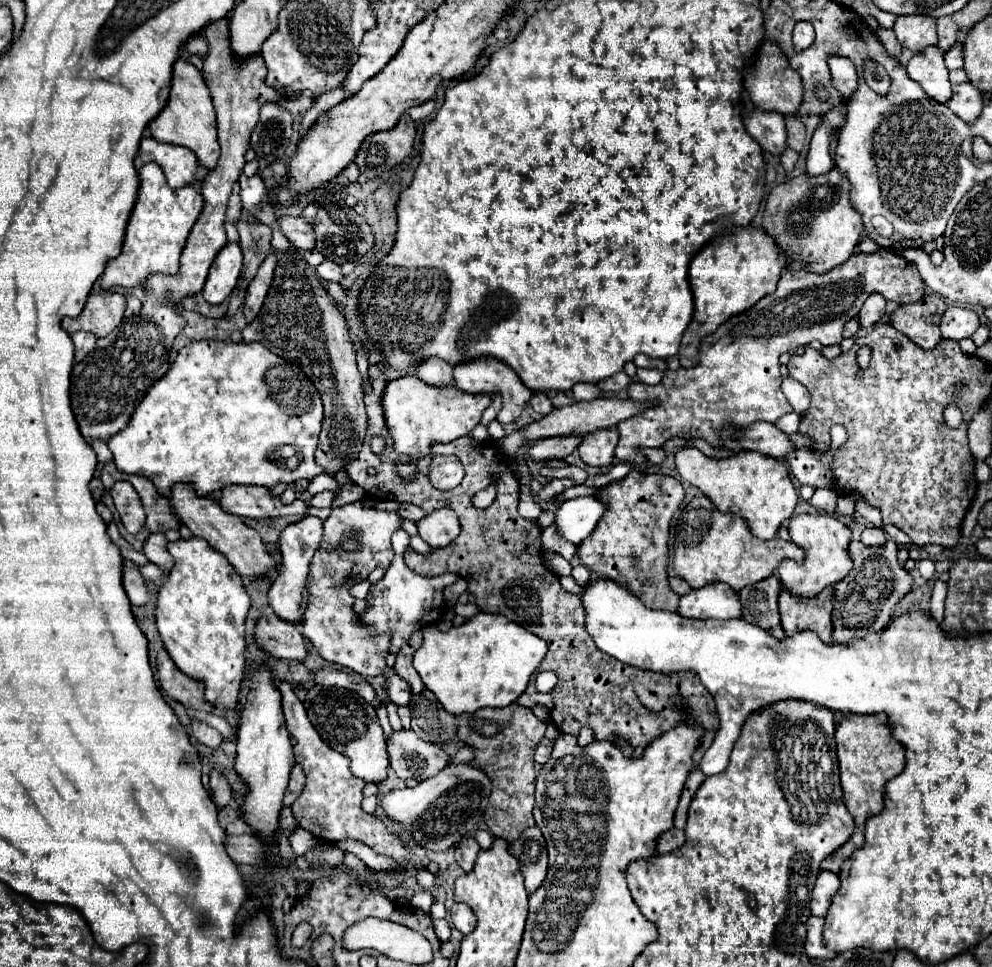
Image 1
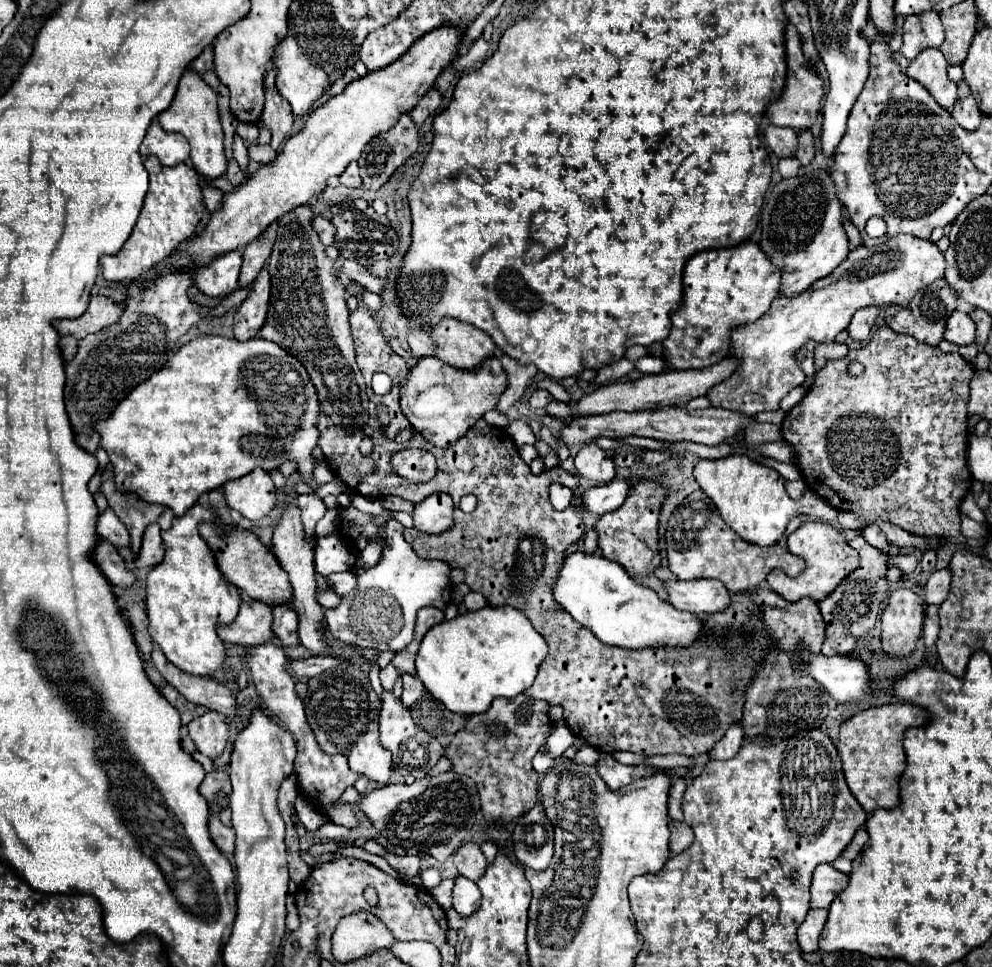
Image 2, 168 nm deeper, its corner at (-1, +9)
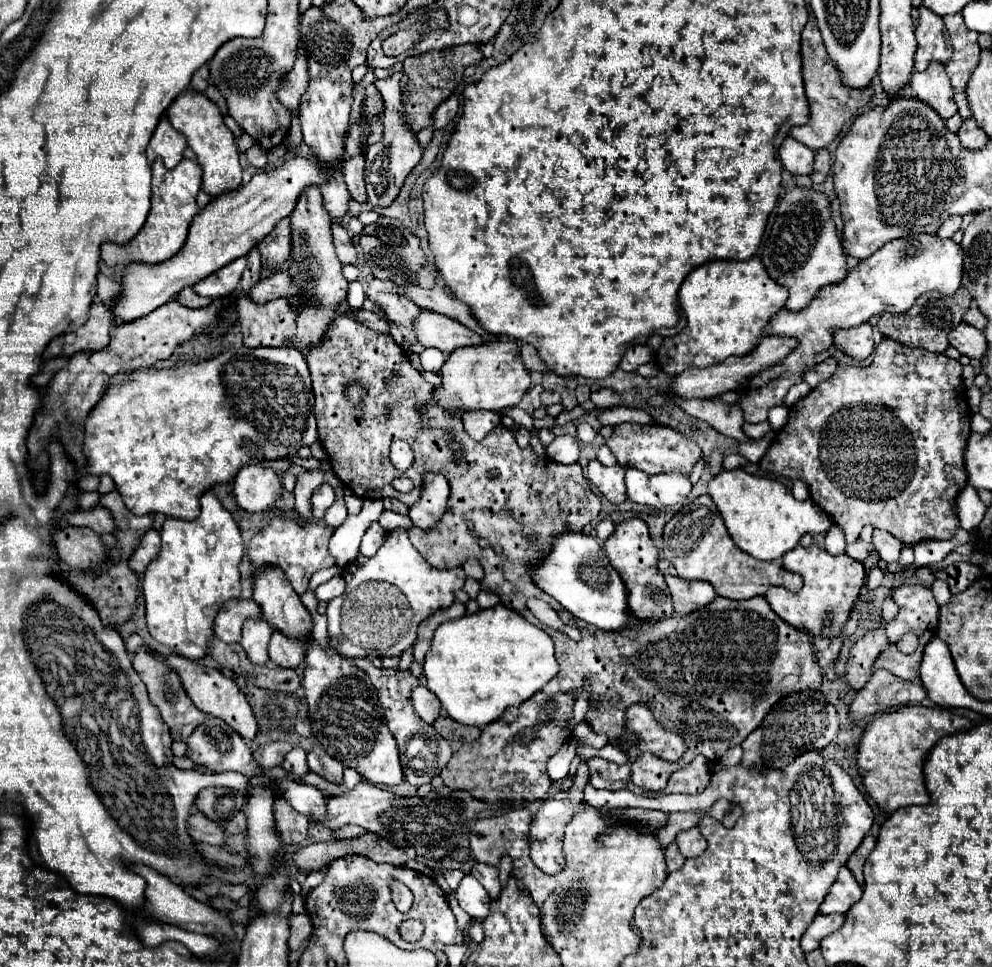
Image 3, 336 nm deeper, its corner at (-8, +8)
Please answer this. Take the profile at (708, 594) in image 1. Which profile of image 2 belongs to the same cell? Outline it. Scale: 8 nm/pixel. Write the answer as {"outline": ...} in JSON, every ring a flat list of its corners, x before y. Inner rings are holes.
{"outline":[[690,579,690,581,668,581,668,601,680,611,706,617,718,613,730,603,726,587,714,579]]}

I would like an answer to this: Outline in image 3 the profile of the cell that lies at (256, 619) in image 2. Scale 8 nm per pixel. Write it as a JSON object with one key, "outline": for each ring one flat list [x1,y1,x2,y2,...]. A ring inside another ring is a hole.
{"outline":[[229,600,215,618,215,636,223,642,239,642,241,626,247,618,263,618,255,600]]}

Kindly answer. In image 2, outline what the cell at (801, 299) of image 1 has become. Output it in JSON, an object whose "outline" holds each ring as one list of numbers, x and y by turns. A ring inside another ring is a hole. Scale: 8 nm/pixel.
{"outline":[[894,235,878,247,858,247,850,251,834,273,818,279,798,297,776,297,772,307,754,323,740,325,732,331,732,357,740,361,734,375,712,387,708,399,712,407,738,411,754,417,762,411,780,409,780,399,794,387,802,385,806,375,796,361,796,353,812,339,816,343,830,343,844,331,852,315,862,307,900,305,906,307,918,289,942,279,946,261,936,243,918,239,914,235]]}

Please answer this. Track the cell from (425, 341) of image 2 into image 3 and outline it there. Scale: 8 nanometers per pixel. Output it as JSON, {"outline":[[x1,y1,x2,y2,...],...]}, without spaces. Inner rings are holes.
{"outline":[[373,280,367,288,367,296,385,310,389,320,401,324,409,332,415,332,413,320,425,312,423,308,417,308,417,304,413,304,409,298,401,296,391,280]]}

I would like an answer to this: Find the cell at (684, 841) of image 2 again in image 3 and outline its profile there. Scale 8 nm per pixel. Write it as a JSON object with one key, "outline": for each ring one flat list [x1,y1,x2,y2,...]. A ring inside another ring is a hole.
{"outline":[[691,828,691,830,679,832,677,838,675,838,675,844,679,846,679,852,681,852,685,858,699,856,699,854,703,854,703,850,707,848,707,840,701,836,699,828]]}

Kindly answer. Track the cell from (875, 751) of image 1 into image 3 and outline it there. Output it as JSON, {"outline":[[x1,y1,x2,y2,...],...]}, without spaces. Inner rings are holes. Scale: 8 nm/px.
{"outline":[[901,706,879,714,863,730,857,748,857,768,867,794,877,802,883,812,893,812,897,808,927,804,929,794,923,782,923,760,931,746,945,734,969,730,971,722,967,718,955,716,945,708,927,706]]}

